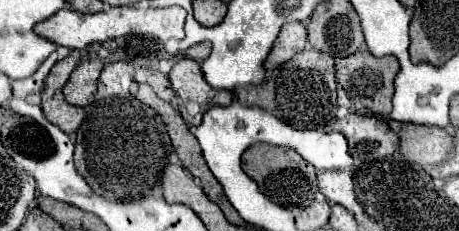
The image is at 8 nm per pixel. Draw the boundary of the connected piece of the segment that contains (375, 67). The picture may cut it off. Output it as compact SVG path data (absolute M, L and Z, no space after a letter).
M368 50L364 52L354 52L352 56L344 58L338 62L336 66L336 78L340 82L340 86L348 92L354 110L368 114L368 116L378 116L378 118L388 118L390 110L392 110L392 94L394 94L394 76L398 72L398 60L396 56L382 56L376 58L374 54L370 54Z

